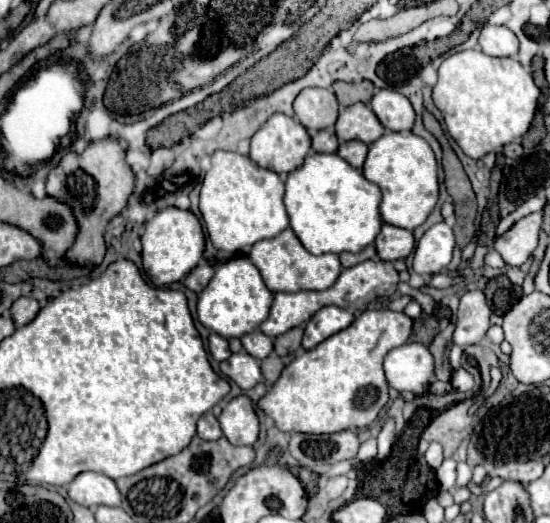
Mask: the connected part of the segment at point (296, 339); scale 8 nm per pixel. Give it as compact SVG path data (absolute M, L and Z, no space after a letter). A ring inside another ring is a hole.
M298 326L298 328L288 330L286 334L278 336L278 338L274 340L274 352L276 352L278 356L284 356L284 354L290 354L290 352L296 352L296 350L300 348L300 344L302 344L302 334L304 334L304 328Z

